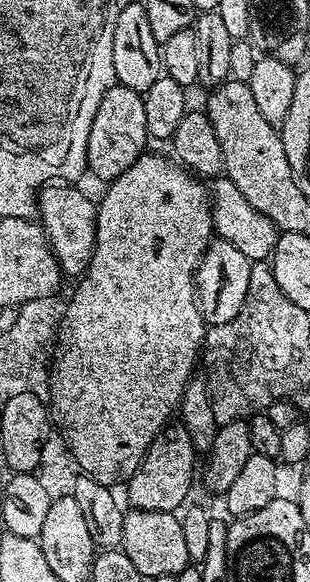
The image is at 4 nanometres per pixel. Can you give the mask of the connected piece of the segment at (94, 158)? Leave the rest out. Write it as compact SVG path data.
M115 82L100 98L96 118L92 118L92 130L88 130L86 167L89 175L101 182L120 178L132 162L136 162L147 151L148 121L144 114L143 93Z

